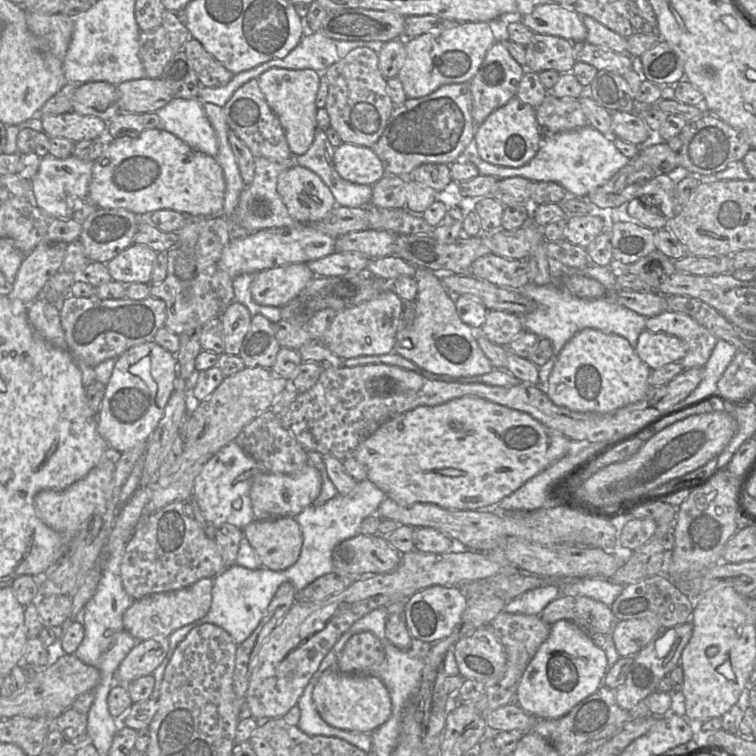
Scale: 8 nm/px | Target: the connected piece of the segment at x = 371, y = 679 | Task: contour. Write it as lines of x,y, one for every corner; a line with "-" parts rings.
336,666
327,668
322,673
314,687
312,700
327,724
348,732
371,733
392,714
390,693
378,676
346,674

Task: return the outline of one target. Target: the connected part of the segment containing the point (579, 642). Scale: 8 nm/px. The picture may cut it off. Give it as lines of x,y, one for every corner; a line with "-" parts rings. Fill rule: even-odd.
559,620
551,625
549,637
539,647
522,675
516,691
518,705
538,719
561,718
603,685
607,665
605,651
593,643
590,635
571,621

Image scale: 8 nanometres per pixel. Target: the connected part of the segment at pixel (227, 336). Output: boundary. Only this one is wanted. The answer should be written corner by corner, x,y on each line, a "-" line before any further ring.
233,301
219,318
223,325
224,353
238,355
250,329
252,315
246,306

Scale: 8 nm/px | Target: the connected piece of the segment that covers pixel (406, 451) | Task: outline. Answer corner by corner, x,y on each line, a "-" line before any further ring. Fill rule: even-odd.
476,396
452,399
437,406
418,406
383,423
351,453
367,469
367,479
402,506
435,504
447,510
492,510
529,479
567,455
574,444
525,412

